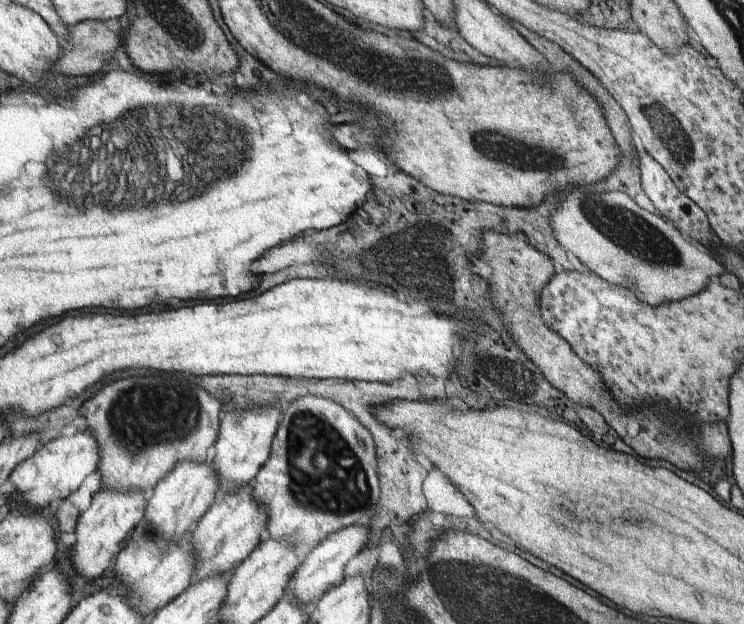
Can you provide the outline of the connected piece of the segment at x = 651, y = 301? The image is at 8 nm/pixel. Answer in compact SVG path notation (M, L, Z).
M575 189L552 212L550 226L563 249L575 255L589 271L598 274L600 278L614 286L630 288L648 306L660 306L666 302L692 297L706 290L706 286L712 280L718 280L726 271L709 250L694 244L673 223L663 219L649 206L634 201L628 194L622 192L583 194Z

